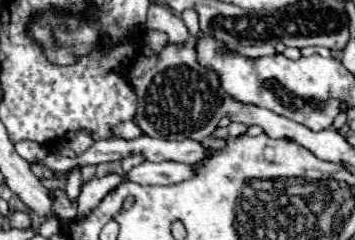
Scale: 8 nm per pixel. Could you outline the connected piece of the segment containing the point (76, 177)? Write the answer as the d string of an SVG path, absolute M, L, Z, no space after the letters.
M74 168L70 172L70 176L68 176L68 182L66 182L66 196L68 196L68 200L74 200L80 194L80 186L82 186L80 168Z

